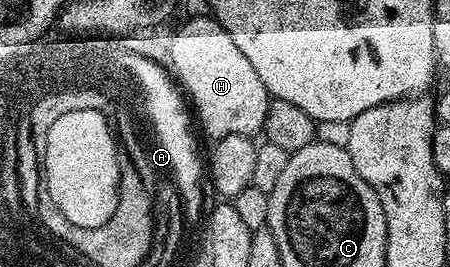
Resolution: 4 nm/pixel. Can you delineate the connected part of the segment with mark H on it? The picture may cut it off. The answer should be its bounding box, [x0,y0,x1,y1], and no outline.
[168,17,270,139]

